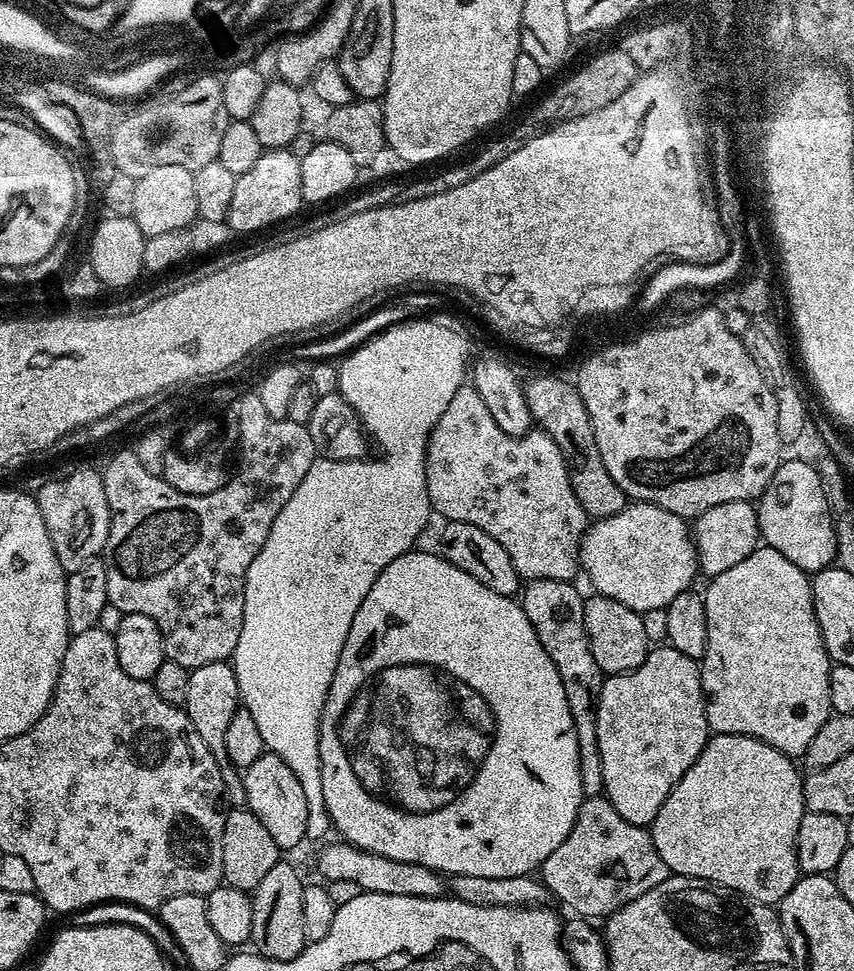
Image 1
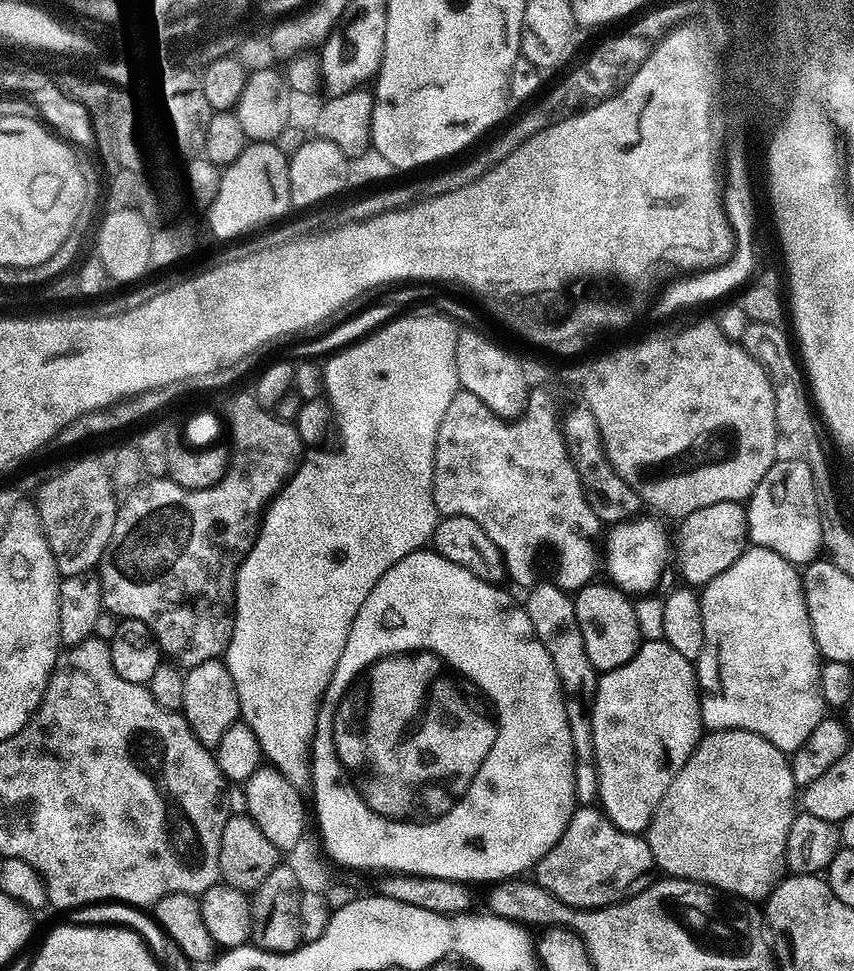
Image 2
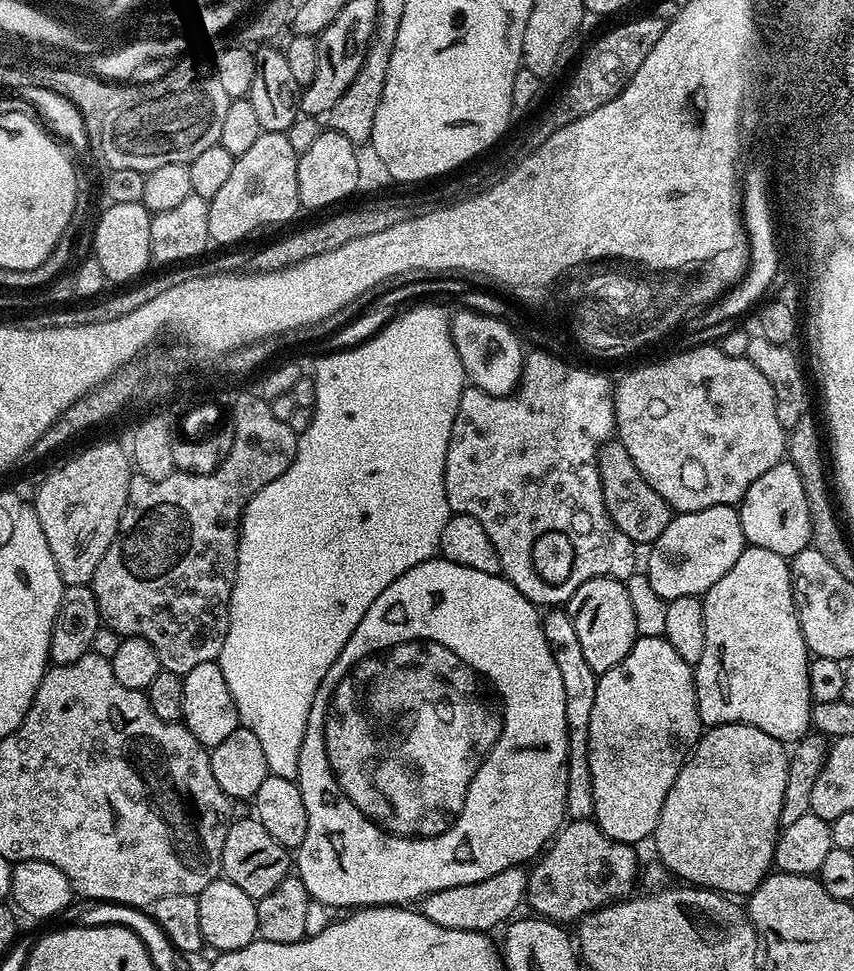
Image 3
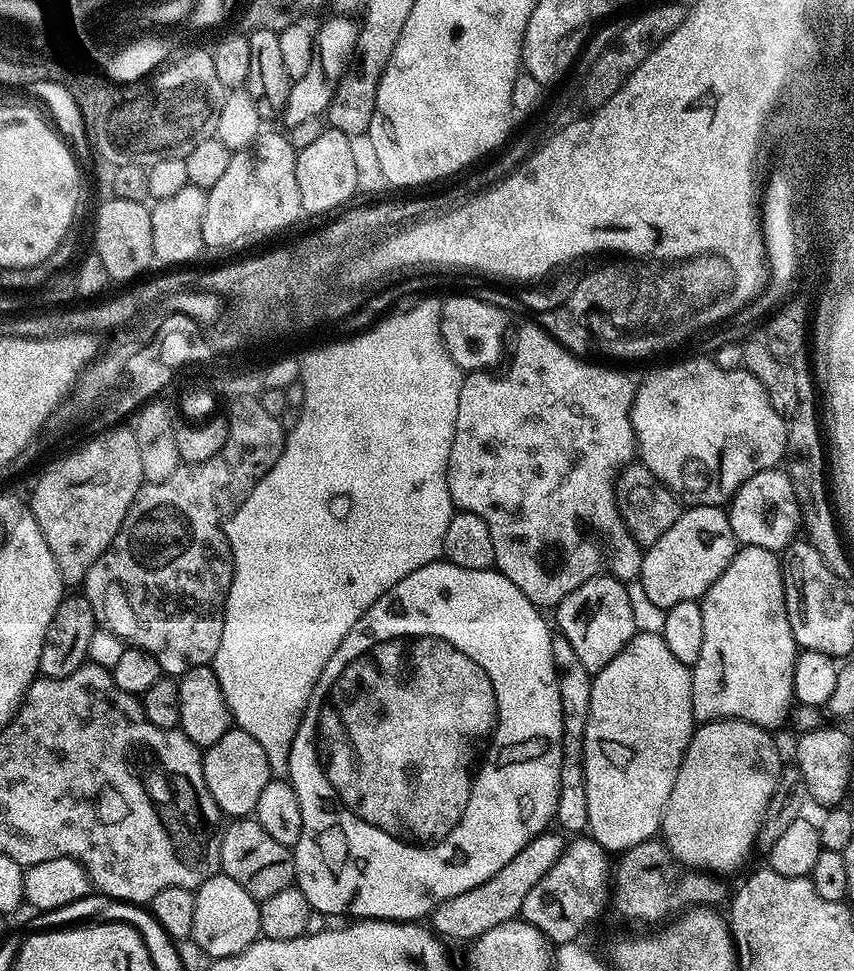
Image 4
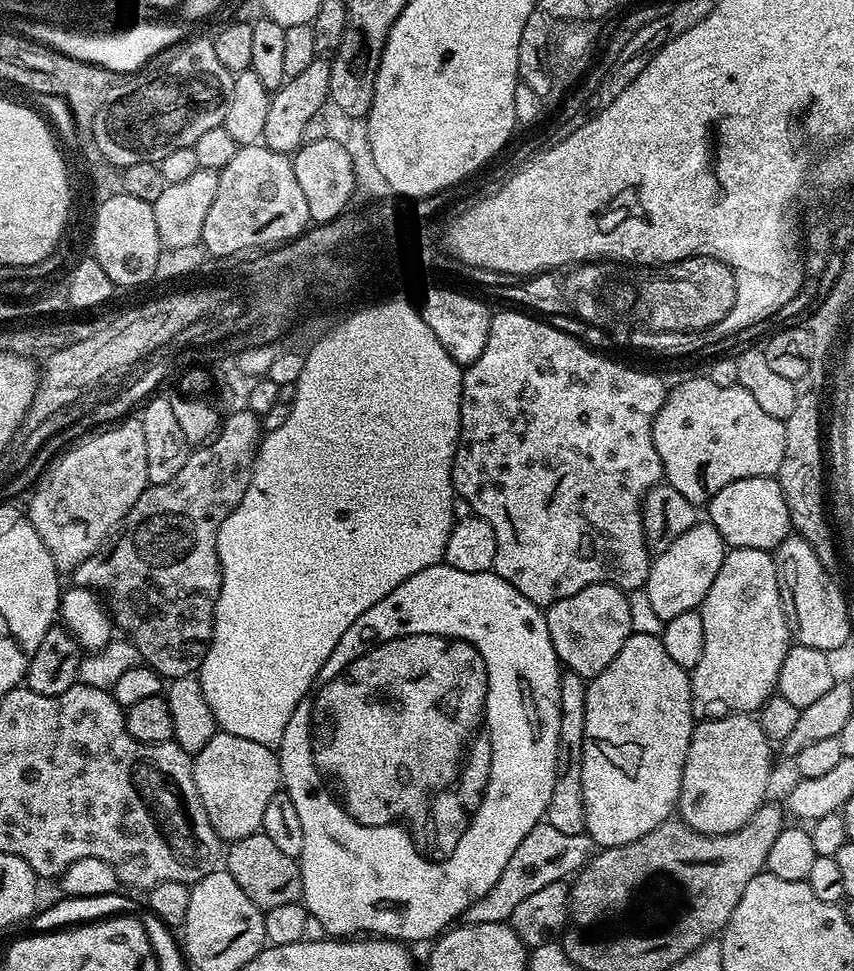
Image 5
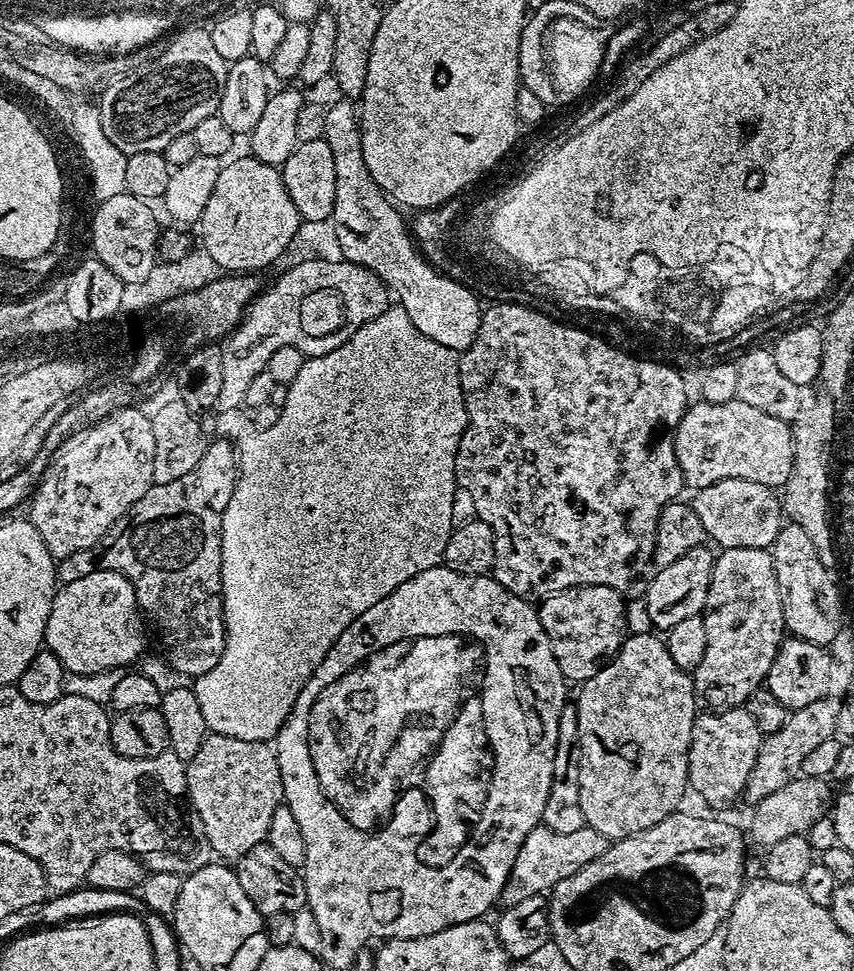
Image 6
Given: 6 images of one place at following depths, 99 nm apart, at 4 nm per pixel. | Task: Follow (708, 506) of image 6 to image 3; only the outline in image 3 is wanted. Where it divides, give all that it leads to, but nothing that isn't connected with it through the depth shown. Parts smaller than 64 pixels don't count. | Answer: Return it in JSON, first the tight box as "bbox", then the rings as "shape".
{"bbox":[738,462,812,558],"shape":[[[791,462],[775,464],[750,490],[738,505],[742,534],[751,547],[774,550],[774,554],[791,558],[812,544],[812,523],[802,478]]]}

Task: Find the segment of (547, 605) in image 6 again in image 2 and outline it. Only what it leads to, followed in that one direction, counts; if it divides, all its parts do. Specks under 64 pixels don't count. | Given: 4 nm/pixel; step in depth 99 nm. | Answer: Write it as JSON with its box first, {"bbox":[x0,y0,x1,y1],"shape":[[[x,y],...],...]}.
{"bbox":[574,582,642,674],"shape":[[[611,582],[600,583],[587,584],[575,593],[574,610],[578,614],[578,630],[582,630],[582,642],[586,642],[586,655],[597,673],[603,674],[630,662],[640,649],[642,637],[629,593]]]}

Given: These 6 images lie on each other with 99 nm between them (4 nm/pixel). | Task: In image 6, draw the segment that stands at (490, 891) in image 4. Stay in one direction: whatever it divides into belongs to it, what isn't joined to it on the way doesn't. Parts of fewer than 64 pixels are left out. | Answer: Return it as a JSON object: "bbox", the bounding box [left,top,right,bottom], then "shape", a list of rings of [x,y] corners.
{"bbox":[499,826,609,909],"shape":[[[543,826],[535,828],[526,838],[526,842],[522,842],[522,850],[518,850],[518,858],[514,858],[510,878],[506,878],[506,886],[502,886],[499,907],[506,909],[510,906],[518,906],[518,902],[526,902],[526,898],[551,893],[553,886],[562,882],[562,878],[570,878],[570,874],[578,874],[578,870],[594,862],[594,858],[602,858],[609,843],[607,836],[598,834],[598,830],[587,826],[574,834],[554,834],[554,830]]]}

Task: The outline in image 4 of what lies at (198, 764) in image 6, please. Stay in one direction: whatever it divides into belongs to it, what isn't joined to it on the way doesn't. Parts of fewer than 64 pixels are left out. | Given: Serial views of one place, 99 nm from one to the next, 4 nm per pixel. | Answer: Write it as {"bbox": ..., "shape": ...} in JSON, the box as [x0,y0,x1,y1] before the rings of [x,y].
{"bbox":[203,726,273,818],"shape":[[[233,726],[203,753],[203,757],[206,786],[221,813],[228,818],[251,817],[258,806],[262,790],[273,779],[266,750],[262,750],[262,746],[258,746],[250,734]]]}

